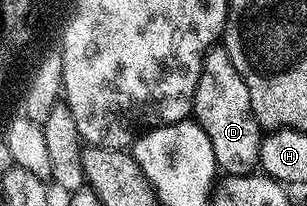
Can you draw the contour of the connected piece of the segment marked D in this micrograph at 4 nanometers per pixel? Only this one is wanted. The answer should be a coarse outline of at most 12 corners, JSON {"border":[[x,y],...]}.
{"border":[[223,47],[204,55],[191,116],[216,168],[246,177],[262,130]]}

